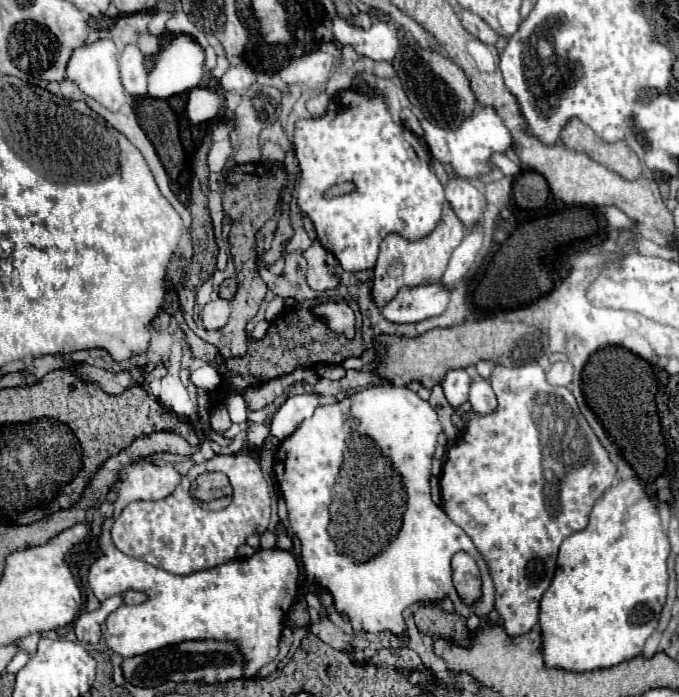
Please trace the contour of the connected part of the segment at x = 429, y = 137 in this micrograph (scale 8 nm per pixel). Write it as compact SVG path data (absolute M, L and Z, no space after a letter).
M482 107L476 115L466 117L454 131L432 125L426 119L422 121L422 129L424 129L424 139L428 143L432 157L442 163L450 163L456 169L456 173L460 173L462 177L468 177L468 179L476 179L476 177L488 173L492 167L490 155L504 153L506 149L512 147L512 137L508 133L508 129L502 125L500 117L490 107Z

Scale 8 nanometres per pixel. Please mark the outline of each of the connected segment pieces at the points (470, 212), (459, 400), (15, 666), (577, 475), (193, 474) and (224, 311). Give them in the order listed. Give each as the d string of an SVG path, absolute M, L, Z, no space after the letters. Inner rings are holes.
M450 179L446 187L446 199L466 227L478 223L486 207L486 197L464 179Z
M452 369L446 373L446 377L442 381L442 389L444 389L448 403L454 409L458 409L462 403L468 401L470 383L472 383L472 379L468 377L468 373L464 369Z
M20 651L10 663L8 663L8 667L6 667L6 671L10 671L10 673L18 673L26 663L30 661L30 655L26 653L26 651Z
M538 363L520 367L494 365L490 383L498 397L498 409L486 415L462 411L460 419L464 421L464 435L446 451L446 461L442 465L444 479L440 477L440 489L446 515L466 531L490 569L496 587L496 609L504 621L504 629L508 635L518 637L526 635L538 623L540 599L552 583L560 543L568 535L582 531L588 525L594 501L614 481L616 465L602 447L600 439L592 439L592 463L588 467L580 467L580 471L572 471L570 483L564 483L564 487L558 491L556 503L548 503L548 499L544 499L544 471L540 471L540 439L536 439L536 423L532 419L532 407L538 393L542 389L552 389L548 387L544 369Z
M216 455L206 463L194 465L176 491L166 499L130 503L114 521L112 539L114 545L130 557L152 563L168 573L188 575L234 559L248 535L264 533L270 521L270 503L268 483L260 465L250 455ZM204 471L220 471L228 475L230 485L234 487L234 499L226 509L204 511L202 507L192 507L190 483Z
M214 299L202 309L202 325L206 329L220 329L228 321L230 315L230 301Z

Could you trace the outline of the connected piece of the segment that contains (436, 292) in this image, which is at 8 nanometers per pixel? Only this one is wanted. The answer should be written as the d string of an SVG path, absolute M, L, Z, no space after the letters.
M442 283L402 287L398 295L388 301L380 311L392 323L418 323L444 313L450 295L450 289Z

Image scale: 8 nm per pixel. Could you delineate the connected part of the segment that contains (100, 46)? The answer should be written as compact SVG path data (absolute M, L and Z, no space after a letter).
M98 39L90 45L78 47L66 67L66 77L72 79L88 97L102 103L106 109L116 111L122 103L126 103L128 93L124 91L124 85L120 81L120 69L118 69L118 49L112 39Z

